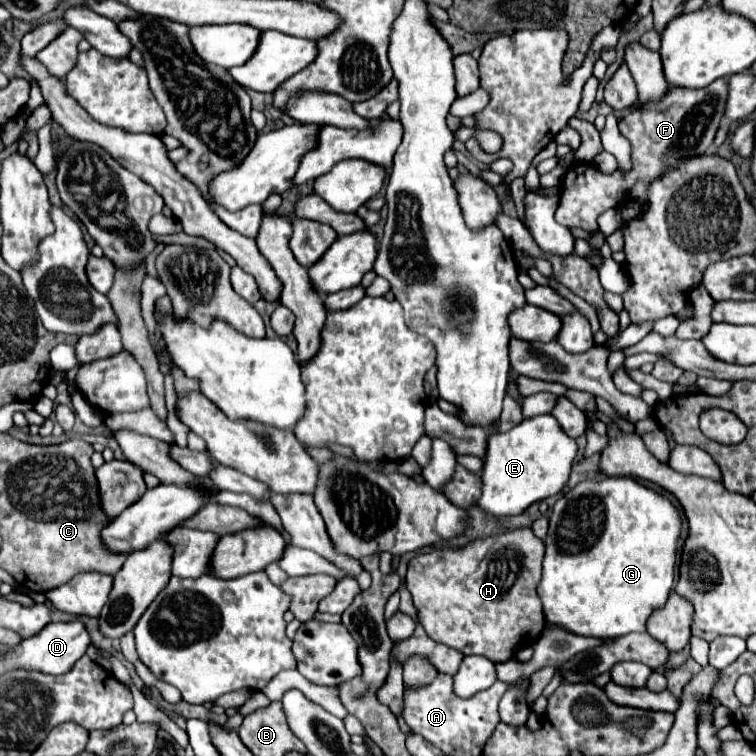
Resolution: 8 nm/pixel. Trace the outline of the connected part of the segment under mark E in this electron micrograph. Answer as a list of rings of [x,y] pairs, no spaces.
[[[552,415],[524,419],[508,433],[492,435],[484,455],[484,467],[480,475],[482,495],[476,499],[476,507],[496,519],[504,519],[520,515],[534,501],[558,495],[570,477],[576,453],[576,441],[562,431]]]

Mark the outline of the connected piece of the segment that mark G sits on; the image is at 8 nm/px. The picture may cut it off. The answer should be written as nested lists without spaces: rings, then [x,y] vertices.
[[[604,477],[596,483],[594,481],[578,483],[574,489],[570,489],[566,495],[562,495],[556,501],[552,517],[550,517],[550,529],[544,539],[546,555],[544,555],[544,563],[542,563],[542,579],[536,587],[536,591],[538,591],[538,597],[542,599],[546,621],[566,629],[568,633],[582,635],[582,637],[596,637],[596,639],[602,639],[602,635],[626,635],[632,631],[646,631],[646,619],[652,615],[652,611],[660,609],[666,603],[666,599],[672,591],[678,537],[680,537],[680,511],[678,511],[678,507],[674,507],[668,501],[668,497],[656,493],[654,489],[648,489],[630,477]]]

